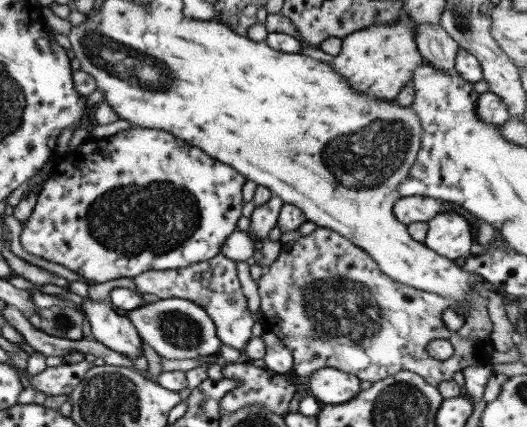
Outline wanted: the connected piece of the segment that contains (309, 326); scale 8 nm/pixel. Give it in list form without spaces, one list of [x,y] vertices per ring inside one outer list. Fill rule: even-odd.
[[[318,227],[311,233],[311,235],[300,237],[288,251],[281,251],[275,261],[269,265],[269,268],[259,279],[258,294],[261,298],[260,309],[263,311],[263,317],[265,319],[264,331],[275,333],[275,335],[277,335],[277,337],[279,337],[279,339],[281,339],[287,346],[287,349],[293,356],[293,371],[297,376],[310,377],[312,373],[319,368],[334,367],[339,371],[345,371],[345,373],[356,376],[360,381],[375,383],[381,381],[381,379],[386,379],[391,375],[395,375],[397,372],[405,370],[421,375],[421,378],[425,379],[427,383],[436,387],[441,381],[453,380],[455,373],[457,373],[457,371],[463,371],[467,366],[484,366],[492,364],[495,348],[490,337],[492,333],[492,321],[487,309],[489,298],[482,297],[479,294],[476,285],[472,284],[471,291],[469,291],[473,301],[471,301],[469,313],[463,311],[463,314],[465,314],[465,323],[463,324],[463,327],[460,327],[457,331],[451,331],[446,322],[447,309],[449,309],[449,306],[453,306],[453,301],[451,301],[451,299],[439,297],[439,295],[429,293],[429,291],[413,289],[413,287],[409,287],[409,285],[403,285],[403,283],[399,283],[398,281],[395,281],[395,279],[387,277],[367,252],[356,247],[351,241],[348,241],[345,237],[339,235],[339,233],[330,231],[330,229],[327,228]],[[433,339],[447,339],[447,341],[450,341],[454,348],[454,354],[445,360],[437,360],[432,356],[429,356],[429,354],[427,354],[427,344],[429,341],[433,341]]]

